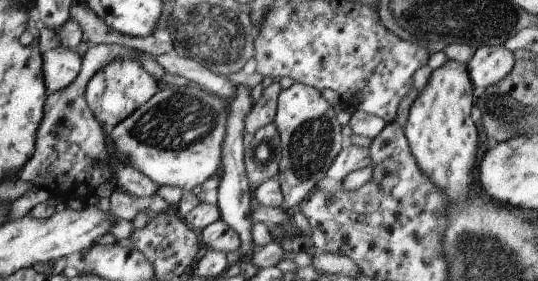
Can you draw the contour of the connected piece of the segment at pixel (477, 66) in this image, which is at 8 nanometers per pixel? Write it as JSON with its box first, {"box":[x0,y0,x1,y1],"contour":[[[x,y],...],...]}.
{"box":[465,46,514,91],"contour":[[[481,46],[465,65],[469,83],[476,91],[503,79],[514,66],[513,53],[500,46]]]}

